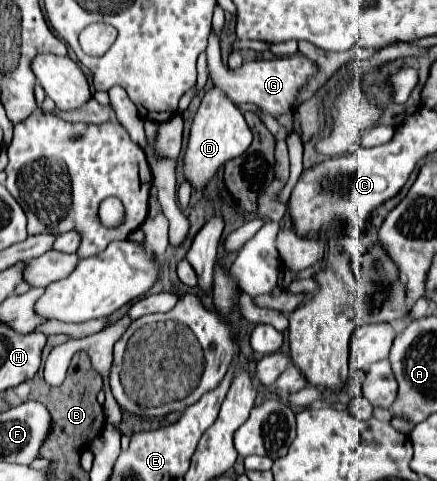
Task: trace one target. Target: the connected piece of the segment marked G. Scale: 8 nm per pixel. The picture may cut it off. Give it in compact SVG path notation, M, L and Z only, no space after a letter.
M211 29L211 37L207 41L205 55L207 55L209 77L217 89L221 89L233 103L259 105L271 117L291 111L297 89L303 87L307 83L307 79L317 71L315 65L299 53L291 55L291 57L275 57L271 61L251 61L251 63L243 63L243 67L239 67L239 69L229 69L223 65L223 61L219 57L219 43L217 43L217 35L213 33L213 29Z

